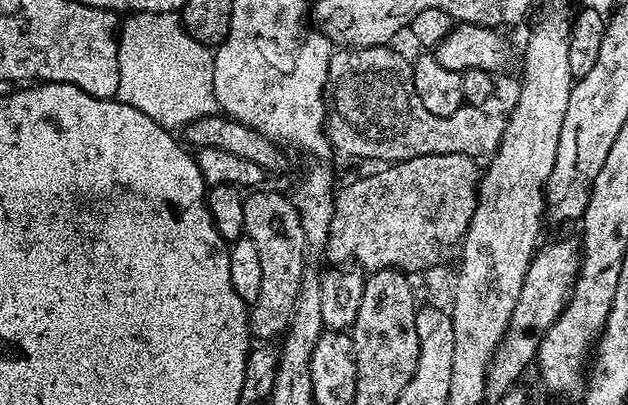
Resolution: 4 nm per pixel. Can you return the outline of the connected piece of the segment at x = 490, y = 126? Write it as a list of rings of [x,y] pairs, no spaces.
[[[376,45],[370,49],[338,48],[329,60],[325,84],[325,136],[334,150],[349,157],[366,157],[377,163],[392,163],[415,159],[419,155],[447,155],[458,153],[474,159],[492,158],[503,139],[506,118],[497,113],[487,113],[484,108],[464,104],[455,115],[431,115],[415,95],[413,67],[410,58],[396,53],[393,47]]]

